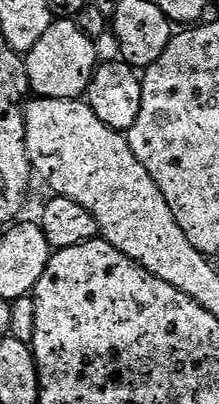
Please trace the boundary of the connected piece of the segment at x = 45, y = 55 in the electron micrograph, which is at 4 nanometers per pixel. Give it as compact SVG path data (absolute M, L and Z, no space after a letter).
M62 17L51 22L48 33L36 41L36 45L25 56L30 90L44 99L76 99L85 96L90 78L99 66L95 40L86 36L70 17Z

